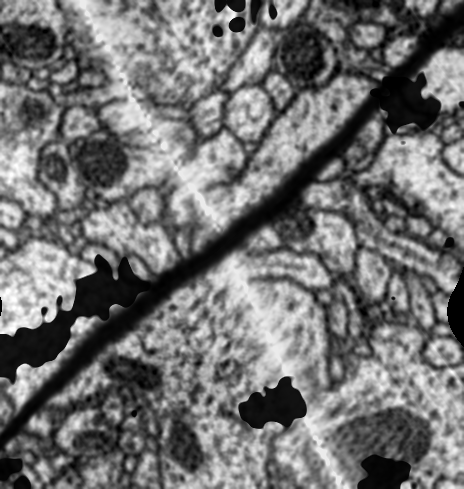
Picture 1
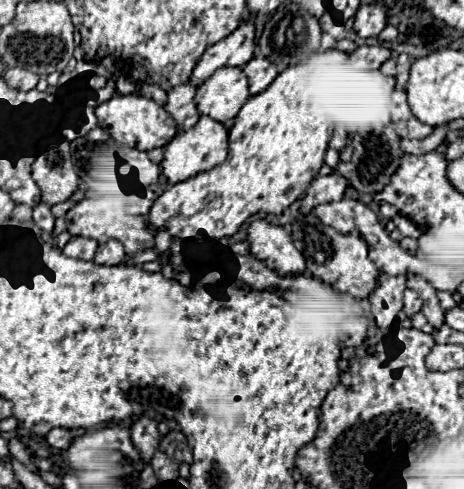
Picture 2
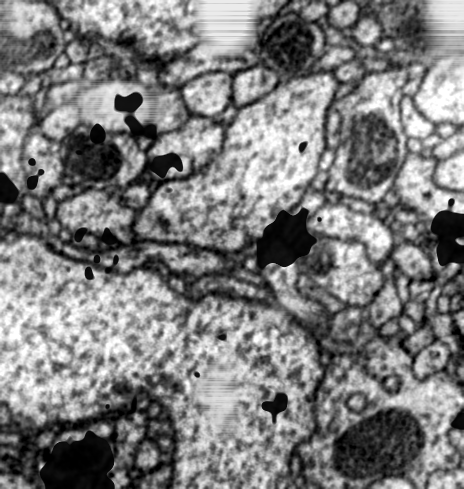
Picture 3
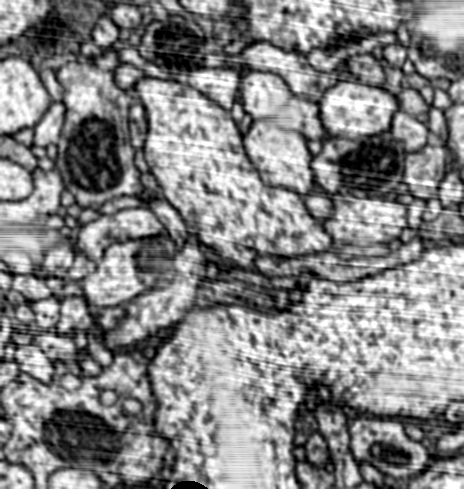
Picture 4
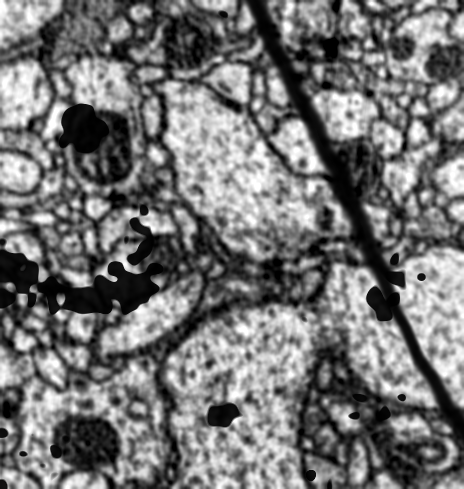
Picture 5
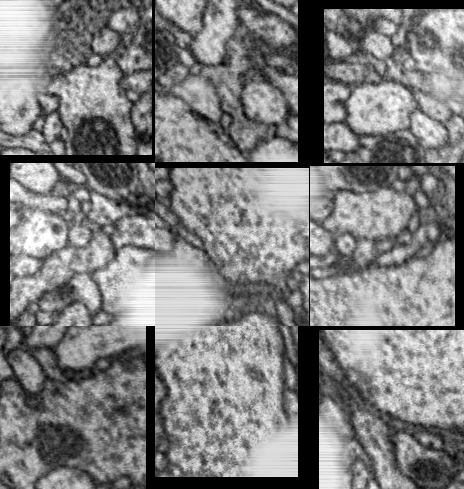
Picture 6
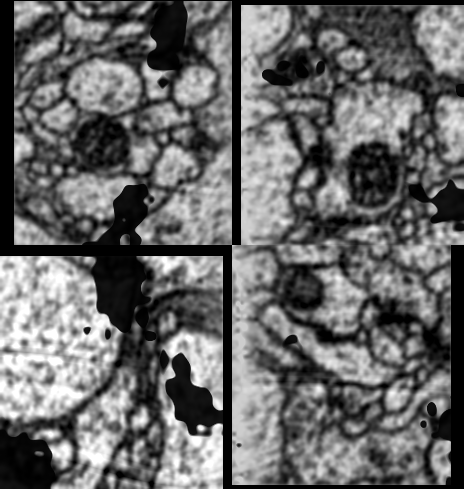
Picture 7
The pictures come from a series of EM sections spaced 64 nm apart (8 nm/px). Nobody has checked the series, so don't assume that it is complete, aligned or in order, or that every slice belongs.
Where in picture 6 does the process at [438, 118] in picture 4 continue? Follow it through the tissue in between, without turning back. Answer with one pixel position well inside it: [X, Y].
[457, 126]

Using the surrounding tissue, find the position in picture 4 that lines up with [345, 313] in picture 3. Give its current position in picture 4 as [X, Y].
[123, 309]

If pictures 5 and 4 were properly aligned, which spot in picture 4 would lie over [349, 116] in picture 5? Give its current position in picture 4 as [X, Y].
[373, 109]

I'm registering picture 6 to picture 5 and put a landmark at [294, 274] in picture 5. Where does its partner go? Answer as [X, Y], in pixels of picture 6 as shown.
[269, 282]

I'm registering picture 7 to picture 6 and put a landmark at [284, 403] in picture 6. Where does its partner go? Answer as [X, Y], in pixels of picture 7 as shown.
[161, 438]

